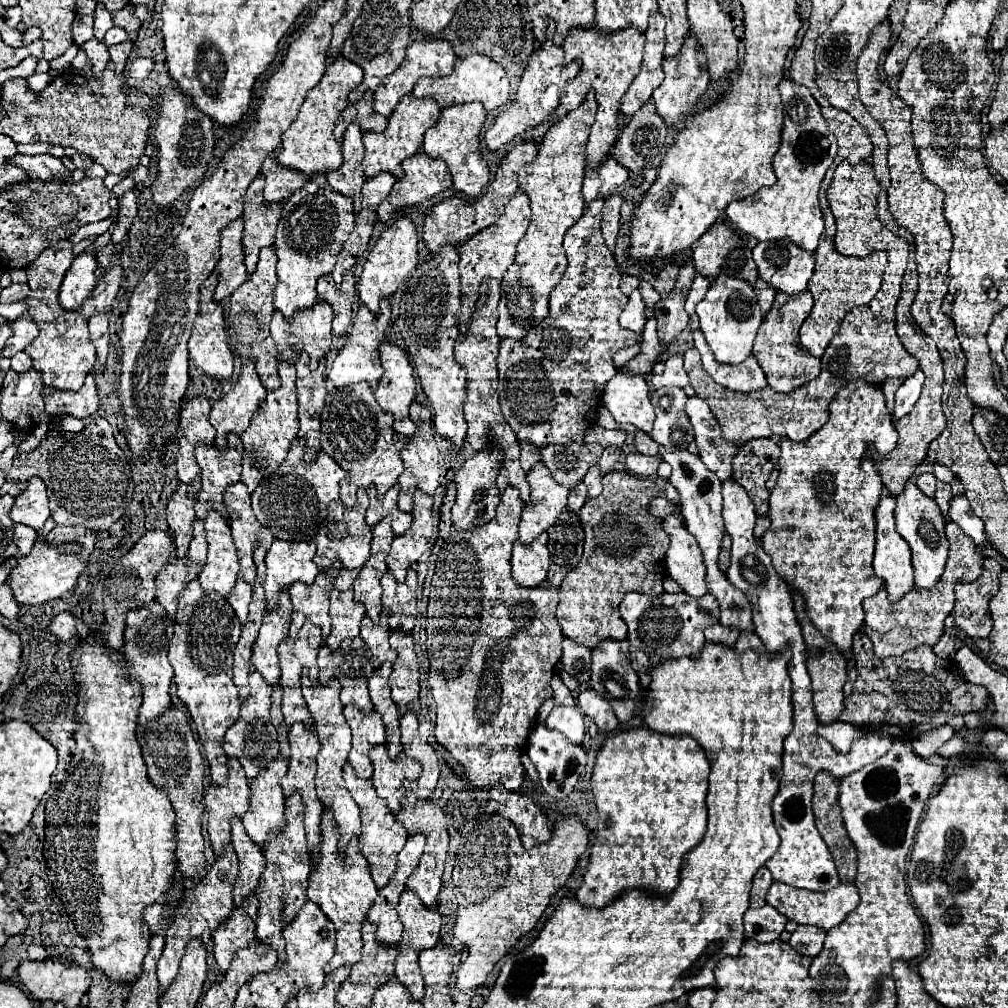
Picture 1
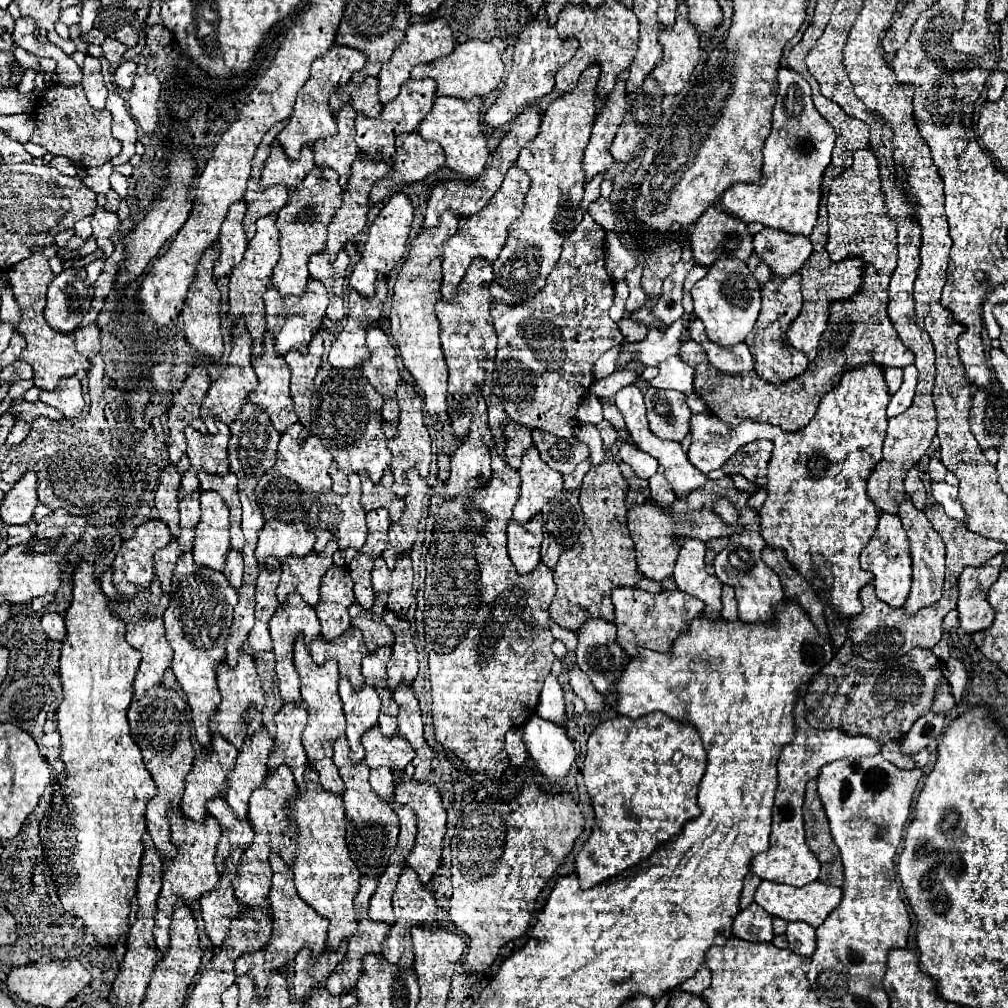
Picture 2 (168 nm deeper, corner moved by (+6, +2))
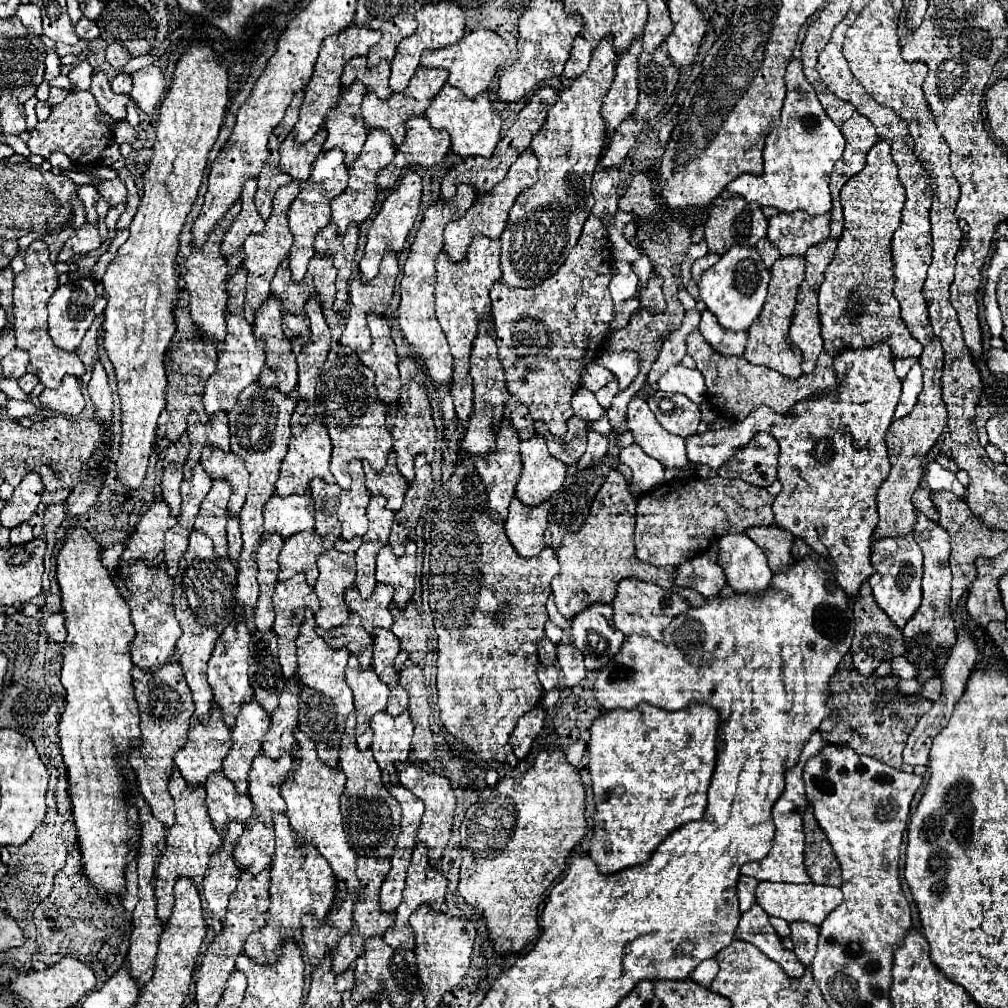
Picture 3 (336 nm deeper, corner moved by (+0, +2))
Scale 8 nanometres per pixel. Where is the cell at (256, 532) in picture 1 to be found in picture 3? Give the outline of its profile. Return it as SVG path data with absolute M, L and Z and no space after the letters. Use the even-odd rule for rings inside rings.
M206 445L202 449L200 463L204 465L206 473L212 479L230 481L232 495L228 501L228 511L238 515L242 509L242 503L246 501L246 491L248 491L248 469L244 465L244 459L234 453L224 453L214 445Z

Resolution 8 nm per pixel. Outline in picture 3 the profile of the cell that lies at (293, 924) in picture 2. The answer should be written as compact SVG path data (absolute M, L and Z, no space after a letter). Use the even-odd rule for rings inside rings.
M276 813L274 817L276 831L276 853L272 857L272 883L270 883L270 909L266 913L266 925L252 933L244 943L244 953L252 959L270 965L278 957L278 949L286 937L300 935L302 917L314 915L316 919L326 919L332 899L334 899L334 873L330 865L318 851L314 851L310 841L300 841L290 821L284 813Z

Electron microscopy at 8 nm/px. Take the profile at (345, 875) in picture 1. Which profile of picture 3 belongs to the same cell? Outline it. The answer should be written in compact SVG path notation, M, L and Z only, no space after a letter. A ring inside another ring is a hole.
M298 727L294 729L294 739L298 743L298 755L292 761L290 773L284 777L280 795L286 801L286 815L290 819L292 829L298 833L300 839L310 839L320 855L330 863L334 875L346 883L346 887L358 893L358 877L356 877L356 855L348 845L346 833L342 829L342 815L340 815L340 795L344 787L344 771L340 767L330 769L326 763L320 761L316 753L314 739L302 733Z

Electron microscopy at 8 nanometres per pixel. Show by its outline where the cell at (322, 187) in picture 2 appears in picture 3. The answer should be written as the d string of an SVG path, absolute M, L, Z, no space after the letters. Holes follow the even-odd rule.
M336 147L330 151L322 151L312 163L310 177L302 183L298 197L292 201L288 209L288 223L290 231L294 233L294 245L290 249L290 271L294 281L300 281L306 275L306 265L314 255L314 237L320 229L324 229L330 223L330 201L334 195L340 195L346 189L346 183L348 167L344 163L344 153Z

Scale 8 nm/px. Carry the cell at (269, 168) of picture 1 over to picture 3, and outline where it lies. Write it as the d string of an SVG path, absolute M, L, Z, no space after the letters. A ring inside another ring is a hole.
M322 125L314 139L310 139L308 143L298 143L294 137L296 135L292 131L280 145L280 167L294 179L306 181L312 171L312 161L322 151L322 145L326 141L326 129Z

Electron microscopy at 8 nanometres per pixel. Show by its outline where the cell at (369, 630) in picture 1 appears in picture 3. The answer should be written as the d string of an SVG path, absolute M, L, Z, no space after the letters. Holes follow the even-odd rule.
M378 583L374 589L374 595L370 595L368 599L362 599L356 587L346 589L344 599L346 599L350 611L360 615L362 627L372 633L376 627L382 627L382 629L392 627L392 615L388 611L388 605L392 603L393 594L393 587Z

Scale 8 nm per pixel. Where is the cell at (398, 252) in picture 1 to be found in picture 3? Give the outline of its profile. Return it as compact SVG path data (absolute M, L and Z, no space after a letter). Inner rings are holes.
M408 171L398 187L386 197L386 201L382 203L382 209L378 211L376 219L372 221L370 229L368 229L368 241L366 241L366 247L364 247L364 257L360 261L360 273L364 277L364 281L370 281L378 275L378 269L380 269L380 261L386 253L386 247L392 247L396 253L402 251L404 247L404 241L416 221L416 215L418 215L418 205L420 205L420 195L422 195L422 177L416 173L416 171Z

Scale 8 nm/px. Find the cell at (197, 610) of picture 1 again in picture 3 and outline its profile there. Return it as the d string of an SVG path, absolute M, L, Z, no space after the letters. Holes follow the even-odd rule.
M192 529L190 545L178 563L178 573L174 577L174 613L182 627L182 637L176 643L178 661L192 691L192 701L196 707L194 715L200 723L206 723L206 715L214 697L206 681L206 663L212 655L218 635L222 635L236 615L236 567L228 557L214 555L210 537L200 529Z

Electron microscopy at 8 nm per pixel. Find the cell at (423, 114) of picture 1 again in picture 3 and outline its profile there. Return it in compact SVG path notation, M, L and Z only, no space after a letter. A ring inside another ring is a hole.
M418 67L414 77L410 79L406 91L402 91L402 93L392 93L388 99L382 101L374 91L366 91L366 95L362 99L362 115L364 115L366 127L368 129L372 129L372 127L386 129L392 135L394 145L398 147L402 143L402 139L404 139L404 133L406 133L406 121L414 113L416 115L424 115L426 113L426 109L430 107L430 101L434 99L434 95L446 83L446 77L448 77L448 71L442 69L442 67Z

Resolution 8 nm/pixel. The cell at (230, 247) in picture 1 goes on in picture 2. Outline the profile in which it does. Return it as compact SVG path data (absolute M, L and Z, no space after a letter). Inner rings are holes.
M244 199L236 201L230 209L228 215L222 223L222 231L218 237L220 243L220 257L214 263L214 281L220 281L230 275L230 271L242 261L244 251L246 251L246 233L242 229L242 219L246 213L246 203Z

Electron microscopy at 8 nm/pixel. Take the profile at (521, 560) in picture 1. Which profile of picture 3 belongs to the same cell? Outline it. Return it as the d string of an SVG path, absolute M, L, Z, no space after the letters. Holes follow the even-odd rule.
M518 497L510 503L510 513L506 519L506 535L518 555L530 559L546 547L544 543L544 531L546 531L546 519L548 519L550 503L540 503L536 507L524 505Z

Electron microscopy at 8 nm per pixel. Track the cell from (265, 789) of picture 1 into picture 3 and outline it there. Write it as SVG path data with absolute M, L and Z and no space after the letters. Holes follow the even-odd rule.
M250 699L240 707L236 725L232 727L230 735L232 749L222 765L222 771L240 793L248 791L246 777L250 771L250 763L254 761L254 755L262 751L260 741L262 735L266 735L266 727L270 727L270 717L256 699Z

